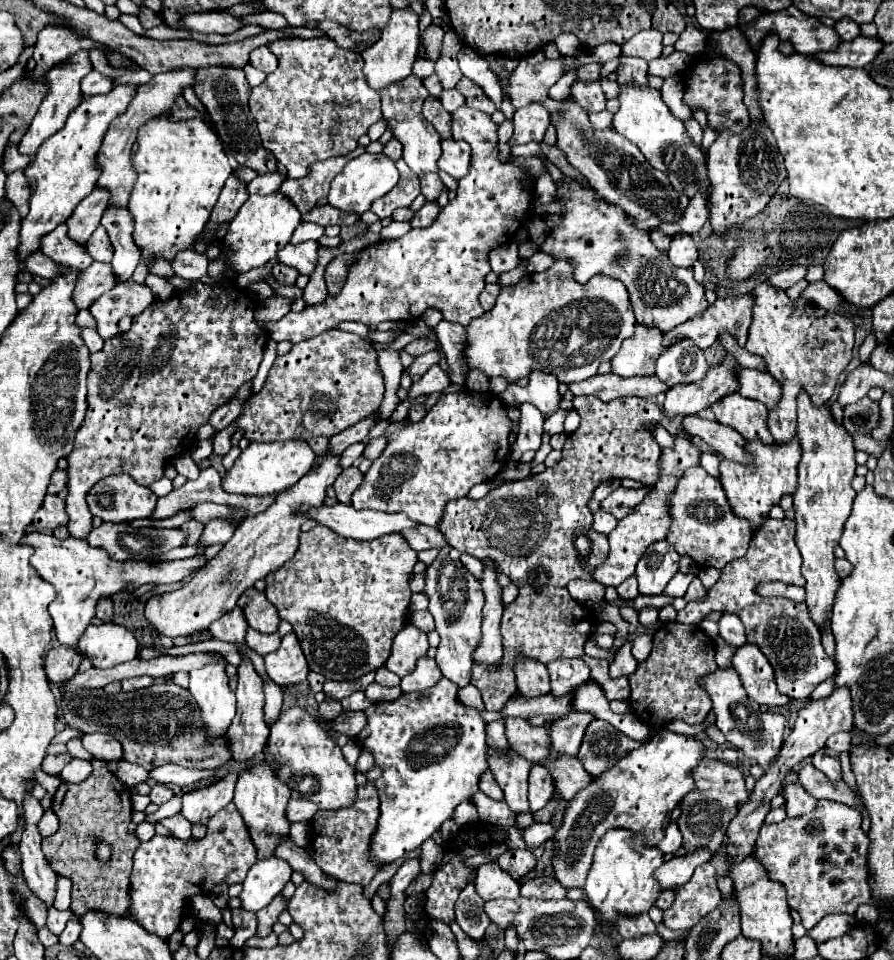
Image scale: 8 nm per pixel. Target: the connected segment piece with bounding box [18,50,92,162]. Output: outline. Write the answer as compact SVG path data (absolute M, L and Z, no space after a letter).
M80 50L80 52L72 54L66 62L70 62L70 70L58 70L58 66L54 66L54 68L48 72L48 78L50 78L50 94L46 94L46 98L42 100L42 104L40 104L40 108L38 108L38 114L34 116L34 122L30 124L28 132L24 134L24 138L22 138L20 144L18 144L18 152L20 152L20 154L26 154L26 156L30 158L30 162L34 162L36 152L38 152L38 148L42 146L42 142L44 142L46 138L50 138L50 134L56 134L56 132L64 126L70 110L74 110L74 106L78 106L78 104L82 102L80 80L82 80L88 72L92 72L92 64L90 64L90 58L88 58L88 50Z

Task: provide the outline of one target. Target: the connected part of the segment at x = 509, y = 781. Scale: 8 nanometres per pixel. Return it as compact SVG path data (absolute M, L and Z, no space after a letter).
M490 748L490 772L504 790L504 800L508 808L516 814L530 812L530 804L526 796L530 764L518 758L518 754L514 754L512 750L510 754L506 754L506 758L498 758L498 754L494 754L494 750Z

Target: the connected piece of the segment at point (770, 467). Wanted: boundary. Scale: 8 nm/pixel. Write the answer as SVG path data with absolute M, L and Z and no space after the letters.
M794 436L788 442L772 442L764 444L758 440L746 440L746 450L754 458L754 466L750 468L748 464L738 464L734 460L722 460L720 462L720 482L726 490L728 502L732 510L738 516L744 516L750 520L752 528L760 526L760 516L768 514L774 504L780 502L782 494L792 494L796 486L796 466L800 462L800 442Z

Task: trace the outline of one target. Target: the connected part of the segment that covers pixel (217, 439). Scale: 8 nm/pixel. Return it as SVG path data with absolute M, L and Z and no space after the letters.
M232 423L228 428L224 428L224 430L220 430L220 432L216 432L216 434L212 436L212 448L214 448L214 454L224 456L224 454L230 450L230 438L232 438L234 432L236 432L236 426Z

